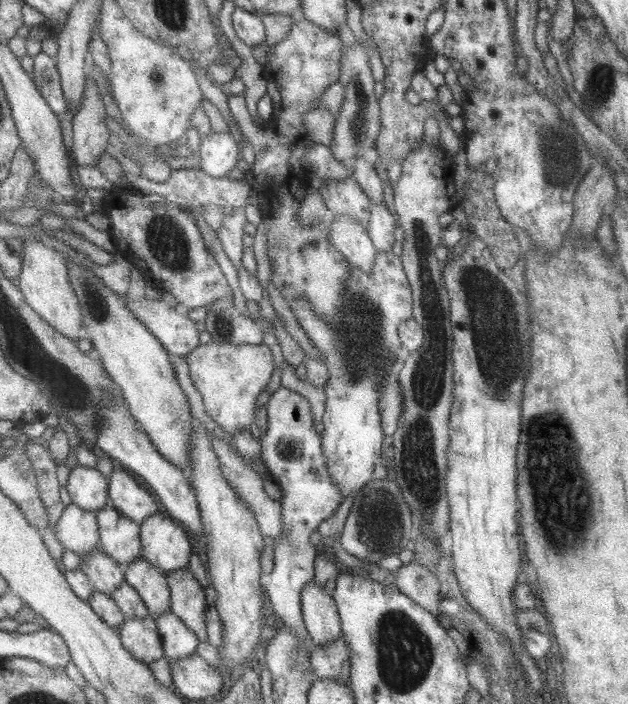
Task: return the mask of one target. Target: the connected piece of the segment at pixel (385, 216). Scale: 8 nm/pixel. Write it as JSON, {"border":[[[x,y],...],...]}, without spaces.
{"border":[[[384,204],[372,205],[372,217],[368,231],[378,252],[390,252],[395,246],[395,230],[398,221]]]}

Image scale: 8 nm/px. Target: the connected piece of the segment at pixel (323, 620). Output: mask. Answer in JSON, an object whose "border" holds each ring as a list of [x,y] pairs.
{"border":[[[314,579],[302,592],[302,609],[314,647],[327,646],[343,635],[342,620],[335,599]]]}

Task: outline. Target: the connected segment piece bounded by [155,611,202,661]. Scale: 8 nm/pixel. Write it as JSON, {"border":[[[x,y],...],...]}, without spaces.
{"border":[[[173,611],[157,615],[155,619],[164,638],[168,660],[179,661],[197,653],[202,640]]]}

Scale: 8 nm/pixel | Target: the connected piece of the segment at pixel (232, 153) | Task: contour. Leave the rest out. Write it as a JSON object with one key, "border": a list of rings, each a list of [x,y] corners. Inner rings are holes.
{"border":[[[228,130],[208,133],[199,145],[199,152],[200,168],[217,180],[228,176],[227,172],[239,162],[239,144]]]}

